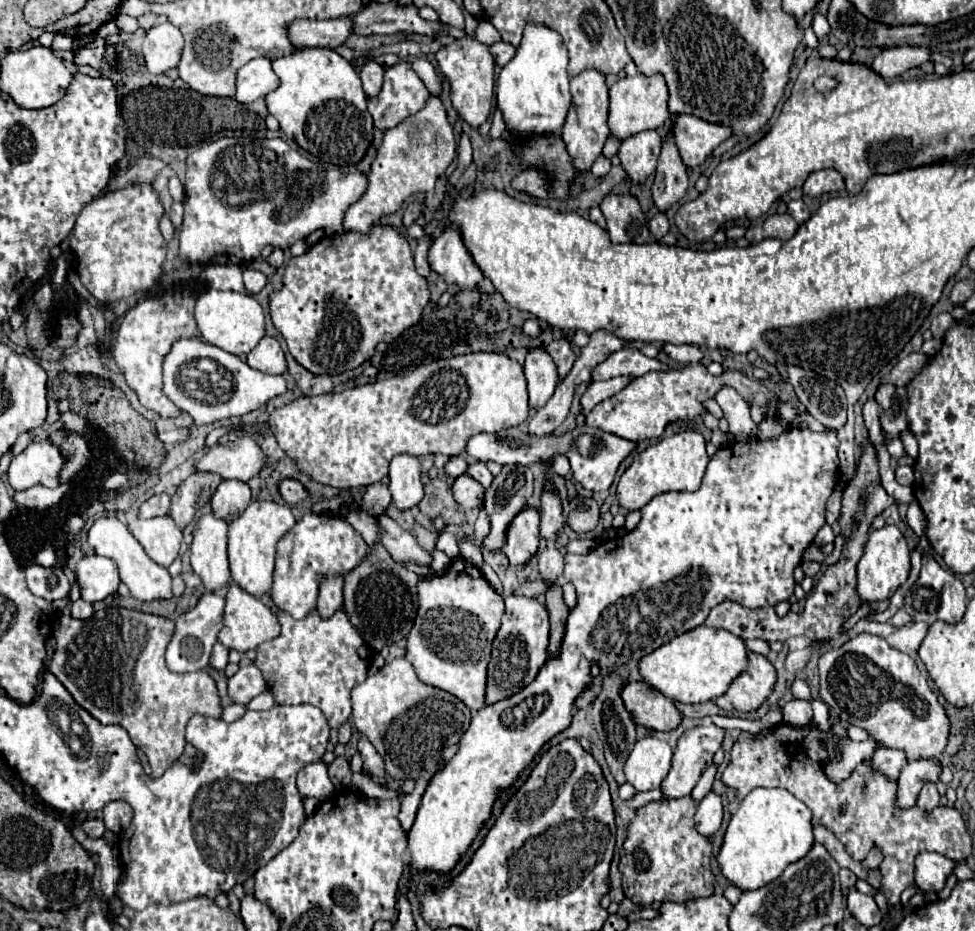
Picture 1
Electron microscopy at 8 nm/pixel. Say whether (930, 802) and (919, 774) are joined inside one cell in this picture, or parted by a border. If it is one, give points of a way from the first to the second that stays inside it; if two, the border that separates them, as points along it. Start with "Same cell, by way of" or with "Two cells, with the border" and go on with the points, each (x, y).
Two cells, with the border (916, 805), (919, 792), (923, 789), (925, 782), (935, 781), (936, 783)

